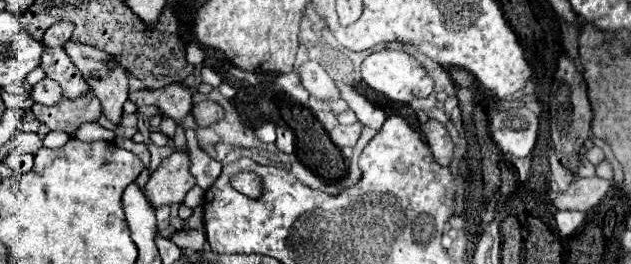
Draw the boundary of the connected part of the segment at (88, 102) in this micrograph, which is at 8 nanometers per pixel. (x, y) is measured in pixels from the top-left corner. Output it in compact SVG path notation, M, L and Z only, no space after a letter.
M85 95L83 99L65 99L63 97L53 107L35 103L31 111L51 131L65 131L73 135L79 129L79 125L87 121L97 121L101 117L101 103L95 95Z

